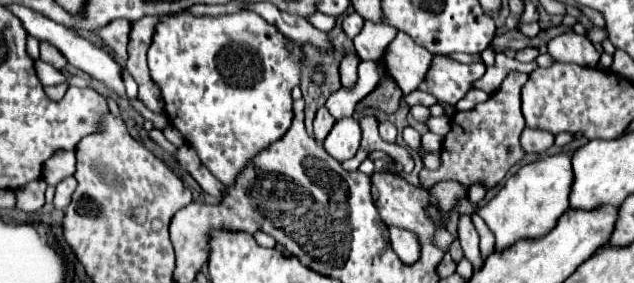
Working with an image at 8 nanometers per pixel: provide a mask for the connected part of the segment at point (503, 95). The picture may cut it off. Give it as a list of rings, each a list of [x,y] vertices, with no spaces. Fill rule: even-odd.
[[[510,73],[504,79],[502,87],[486,103],[476,105],[468,113],[462,111],[452,115],[452,129],[444,139],[440,167],[436,171],[426,171],[426,167],[422,167],[420,171],[420,185],[424,189],[430,189],[438,181],[446,179],[454,179],[464,185],[480,183],[486,189],[492,189],[504,179],[508,169],[526,155],[518,141],[524,129],[524,117],[520,111],[520,91],[526,81],[528,75]]]

